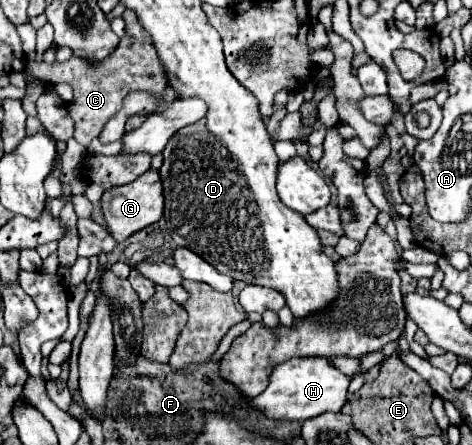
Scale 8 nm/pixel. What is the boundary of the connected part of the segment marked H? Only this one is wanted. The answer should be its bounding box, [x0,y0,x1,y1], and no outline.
[250,357,350,421]

